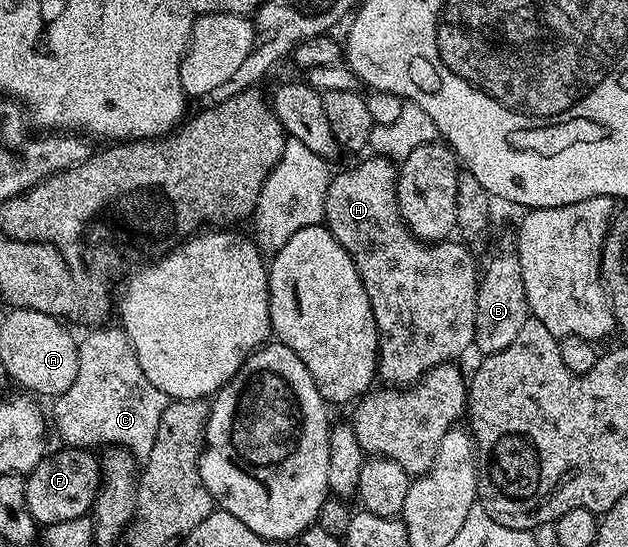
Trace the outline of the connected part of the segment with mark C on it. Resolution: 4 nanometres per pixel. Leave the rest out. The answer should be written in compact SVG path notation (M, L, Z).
M98 327L86 338L77 342L79 366L76 372L76 379L63 394L55 396L54 417L52 413L52 429L58 432L58 437L63 446L76 449L87 447L117 447L126 449L136 459L144 459L152 451L152 443L156 443L156 431L160 427L160 419L168 404L168 398L156 383L144 375L140 367L140 359L130 342L130 336L121 327L106 329Z

